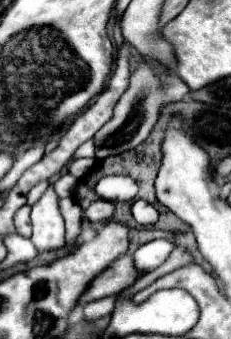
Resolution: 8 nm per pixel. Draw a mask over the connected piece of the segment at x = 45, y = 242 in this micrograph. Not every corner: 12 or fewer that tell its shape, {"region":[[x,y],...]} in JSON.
{"region":[[50,184],[32,206],[38,252],[62,248],[64,220]]}

